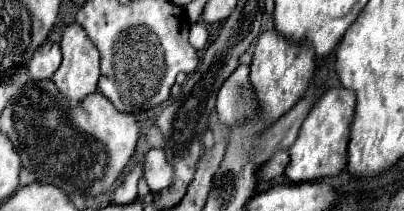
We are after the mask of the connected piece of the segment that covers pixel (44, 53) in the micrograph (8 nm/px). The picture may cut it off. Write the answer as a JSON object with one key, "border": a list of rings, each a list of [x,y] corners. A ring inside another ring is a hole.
{"border":[[[43,43],[35,53],[33,53],[33,59],[29,63],[29,73],[35,81],[41,81],[41,79],[51,79],[53,73],[59,69],[61,65],[61,49],[59,49],[59,43]]]}

